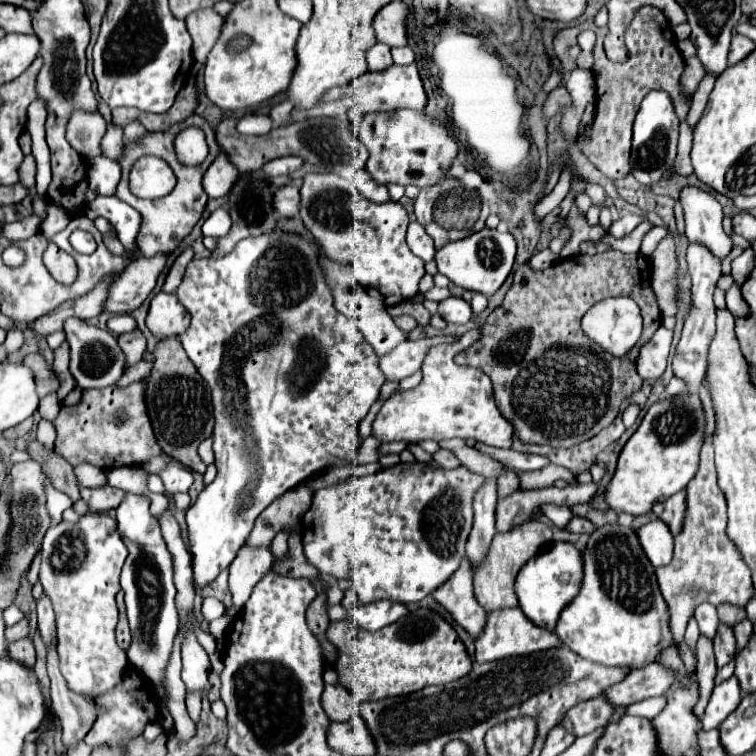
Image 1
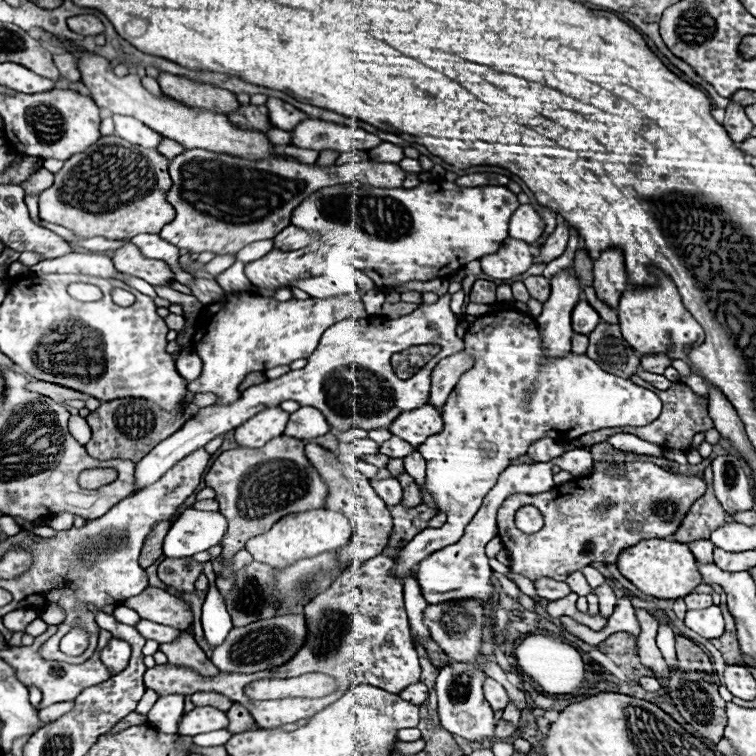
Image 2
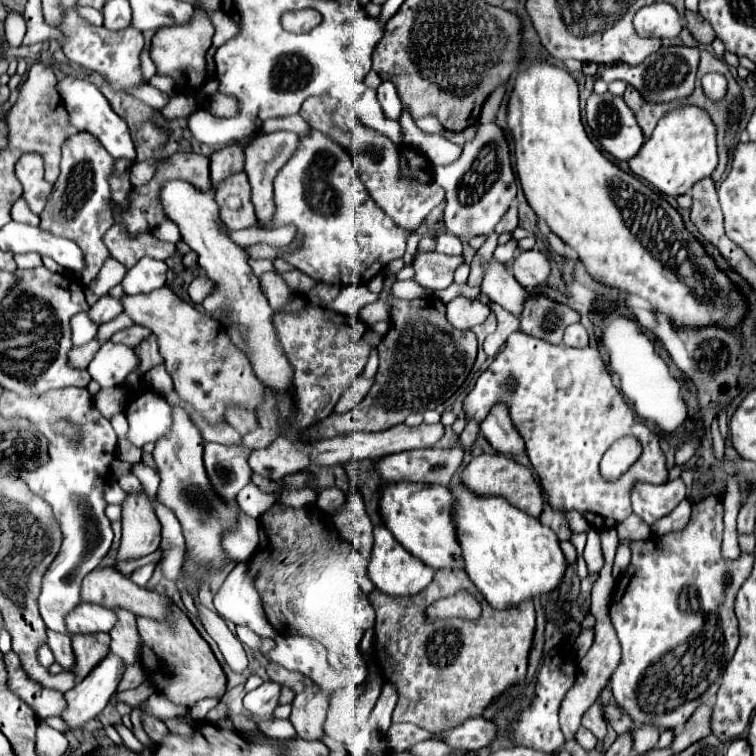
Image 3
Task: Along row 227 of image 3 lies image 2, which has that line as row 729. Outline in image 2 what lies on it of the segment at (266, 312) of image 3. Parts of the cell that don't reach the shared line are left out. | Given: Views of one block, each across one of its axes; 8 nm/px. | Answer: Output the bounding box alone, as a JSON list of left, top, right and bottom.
[178,706,228,736]

